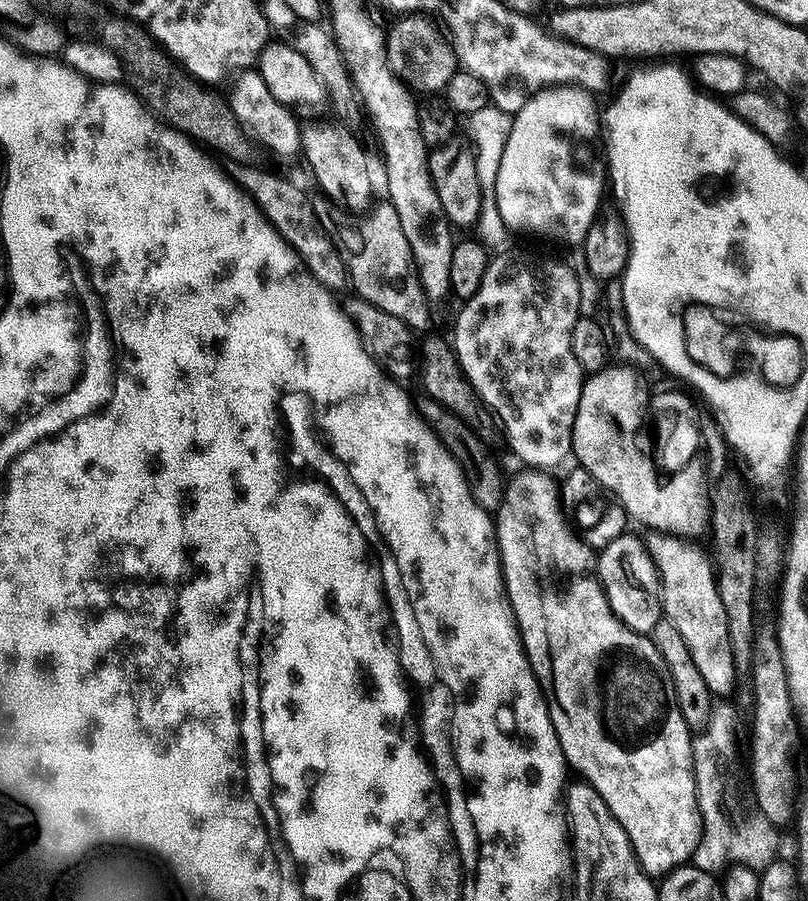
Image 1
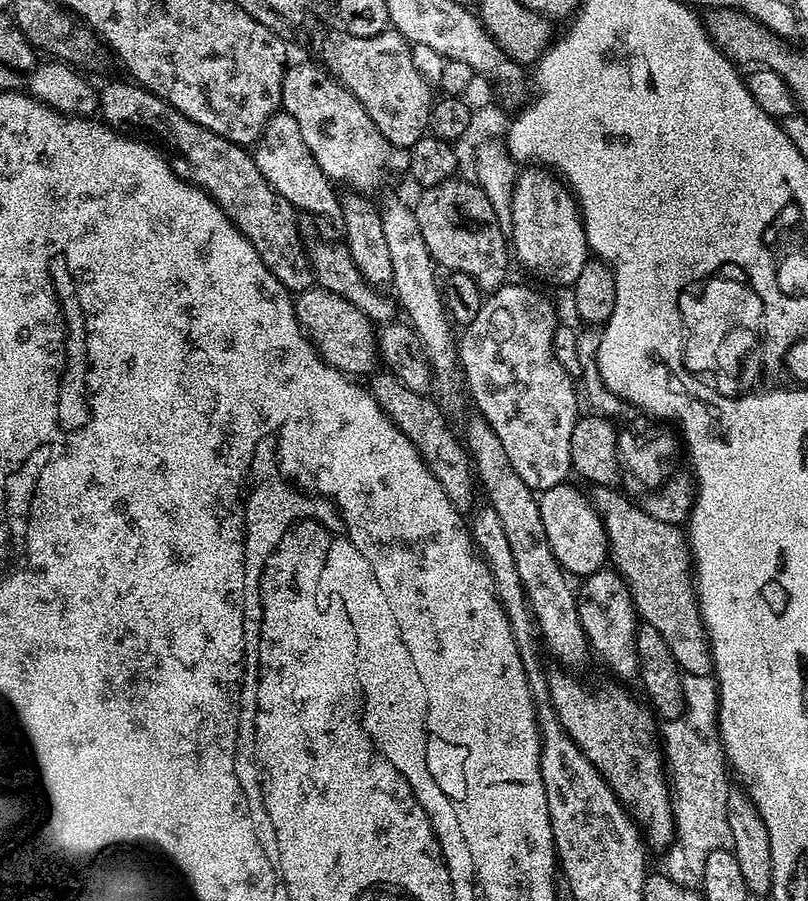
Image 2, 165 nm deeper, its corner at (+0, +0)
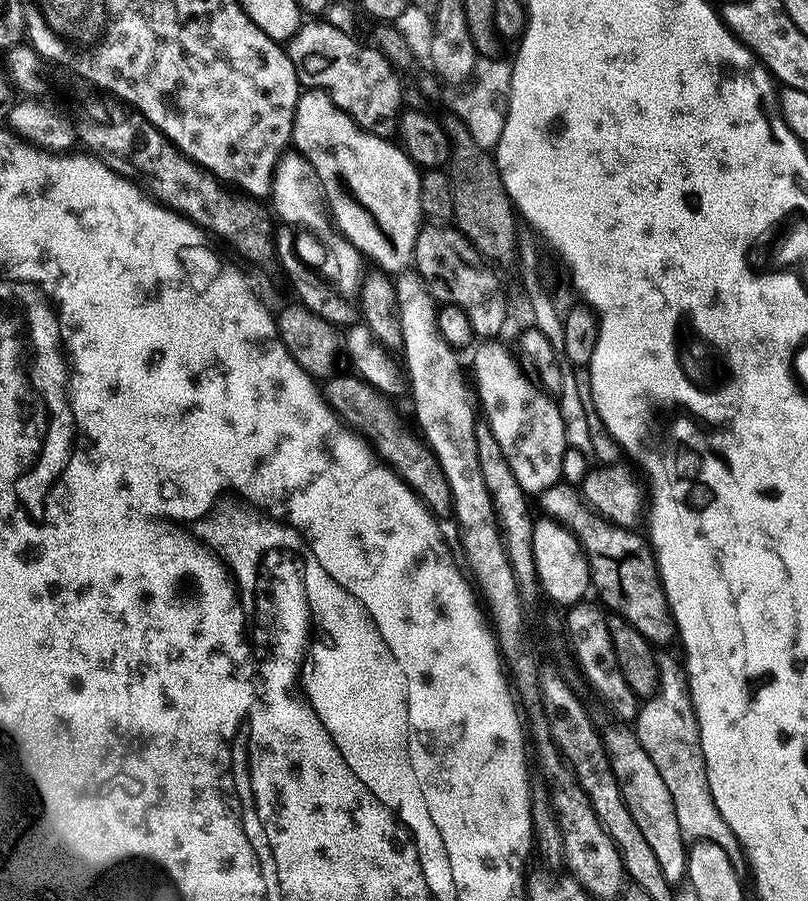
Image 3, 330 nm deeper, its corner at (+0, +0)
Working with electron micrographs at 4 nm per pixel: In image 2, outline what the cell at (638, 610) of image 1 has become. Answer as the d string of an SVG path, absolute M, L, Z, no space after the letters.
M605 566L600 571L583 577L576 593L578 618L588 639L589 649L621 681L628 680L640 671L636 653L636 629L638 617L636 607L630 598L630 590L619 572Z

